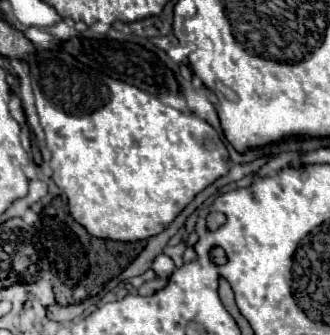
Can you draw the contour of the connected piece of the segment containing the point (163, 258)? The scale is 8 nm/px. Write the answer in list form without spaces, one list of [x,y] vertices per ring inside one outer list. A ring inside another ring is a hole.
[[[160,254],[152,263],[152,269],[161,278],[168,278],[176,269],[174,262],[165,254]]]

